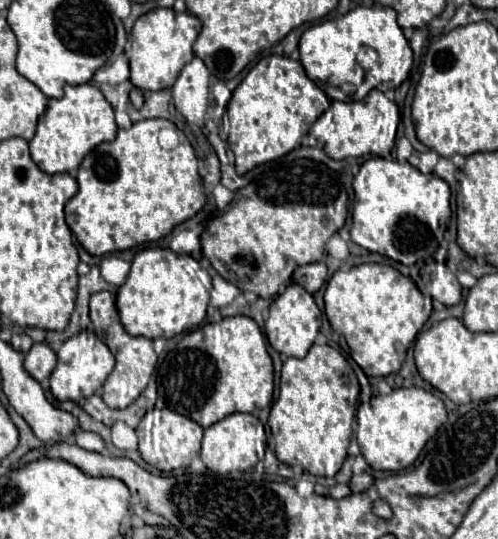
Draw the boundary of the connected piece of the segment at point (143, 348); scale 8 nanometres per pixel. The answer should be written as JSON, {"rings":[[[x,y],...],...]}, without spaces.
{"rings":[[[111,292],[93,294],[91,302],[89,302],[89,310],[91,310],[91,322],[95,326],[95,334],[107,344],[107,348],[111,348],[111,352],[117,358],[113,372],[109,374],[109,378],[103,384],[101,398],[109,408],[123,410],[145,390],[145,386],[153,376],[155,364],[157,364],[157,354],[153,350],[153,342],[147,338],[133,338],[125,332],[123,324],[119,322],[117,308],[115,308],[115,296]]]}

